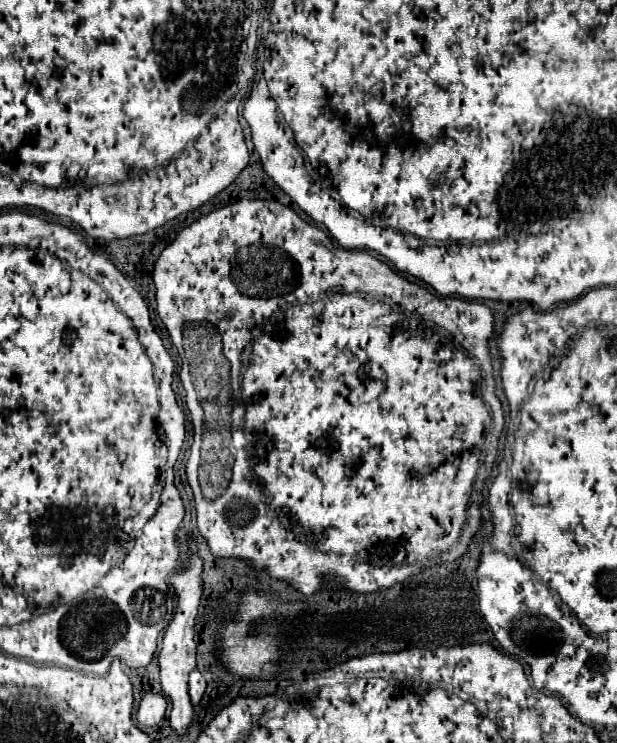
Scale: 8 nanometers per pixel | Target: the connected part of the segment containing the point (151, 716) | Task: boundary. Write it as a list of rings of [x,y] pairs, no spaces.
[[[144,694],[138,706],[138,722],[144,726],[158,724],[166,714],[166,698],[162,694]]]

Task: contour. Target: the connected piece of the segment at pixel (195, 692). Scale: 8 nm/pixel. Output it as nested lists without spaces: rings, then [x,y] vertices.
[[[192,670],[190,680],[188,680],[188,688],[190,688],[190,698],[192,704],[198,704],[202,700],[202,694],[206,690],[206,678],[202,676],[200,670]]]

